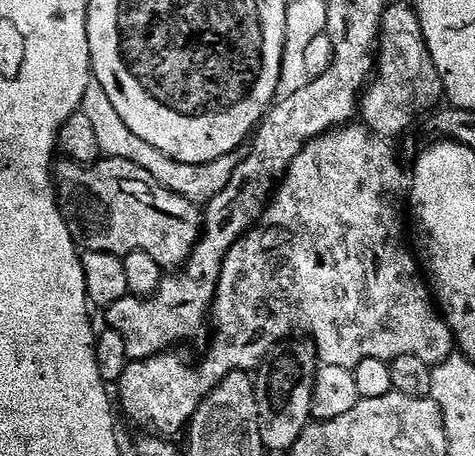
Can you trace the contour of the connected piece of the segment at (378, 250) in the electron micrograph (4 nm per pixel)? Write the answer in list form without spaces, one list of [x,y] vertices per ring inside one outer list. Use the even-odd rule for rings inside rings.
[[[349,124],[318,136],[308,142],[302,148],[302,152],[298,152],[298,156],[294,156],[290,168],[280,179],[280,184],[277,186],[275,194],[272,195],[268,207],[265,208],[264,215],[260,217],[258,225],[232,245],[226,260],[222,264],[216,298],[212,301],[210,311],[210,330],[211,334],[213,333],[212,343],[209,344],[208,351],[204,354],[204,363],[196,367],[187,366],[176,355],[176,352],[165,352],[143,358],[137,362],[129,361],[126,372],[122,372],[118,383],[118,389],[120,389],[118,406],[119,409],[120,406],[124,409],[125,416],[134,425],[141,426],[144,429],[141,431],[151,432],[156,436],[176,436],[172,434],[178,433],[179,430],[181,433],[187,427],[188,423],[192,421],[194,412],[198,412],[204,397],[222,380],[226,380],[226,376],[230,376],[235,370],[255,371],[267,359],[268,353],[275,346],[295,335],[292,334],[295,330],[300,333],[297,335],[307,336],[310,339],[311,345],[316,351],[316,357],[323,365],[346,368],[350,371],[358,364],[362,364],[362,360],[370,360],[371,358],[389,363],[398,356],[418,356],[418,360],[423,360],[427,366],[433,367],[442,364],[451,356],[457,349],[456,340],[452,337],[452,330],[448,323],[444,321],[444,316],[440,313],[437,303],[434,301],[429,283],[426,281],[413,251],[410,246],[410,251],[408,251],[408,246],[404,243],[404,214],[406,218],[406,207],[410,202],[410,174],[407,169],[403,170],[396,163],[396,156],[388,146],[391,145],[379,134],[372,133],[367,126]]]

